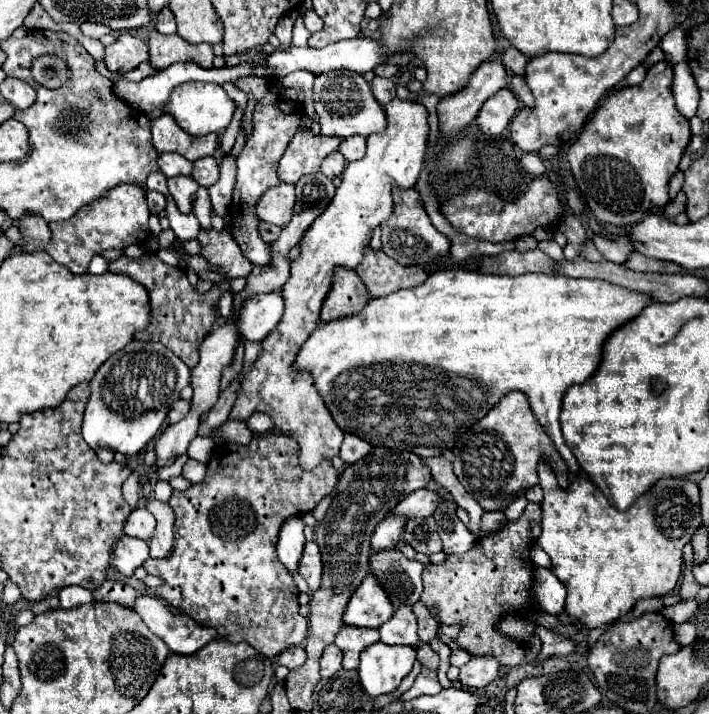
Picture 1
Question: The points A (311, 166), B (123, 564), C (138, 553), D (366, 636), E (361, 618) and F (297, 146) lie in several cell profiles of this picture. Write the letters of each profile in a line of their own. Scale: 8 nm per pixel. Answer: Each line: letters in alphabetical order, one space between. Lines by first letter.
A F
B C
D
E

